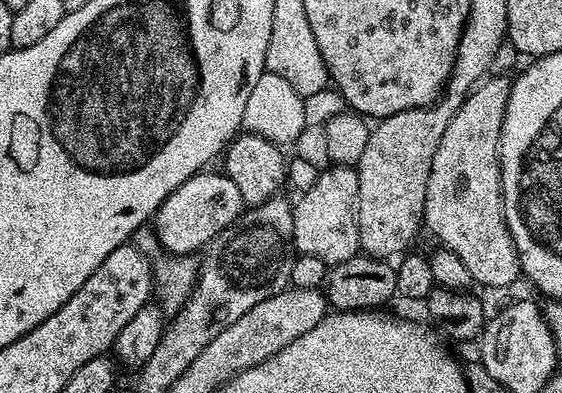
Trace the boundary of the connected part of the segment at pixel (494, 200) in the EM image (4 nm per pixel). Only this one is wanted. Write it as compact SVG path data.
M488 77L479 85L472 88L472 92L462 101L462 109L454 113L450 125L446 125L446 133L442 133L442 141L438 141L438 153L434 153L434 161L430 165L430 181L426 181L426 205L424 206L423 226L437 239L439 246L445 251L452 251L466 265L473 280L484 287L508 287L517 278L521 278L520 258L516 252L514 241L510 237L510 229L504 220L504 198L502 197L502 177L500 176L500 134L502 133L502 121L508 104L508 89L510 83L504 77Z

